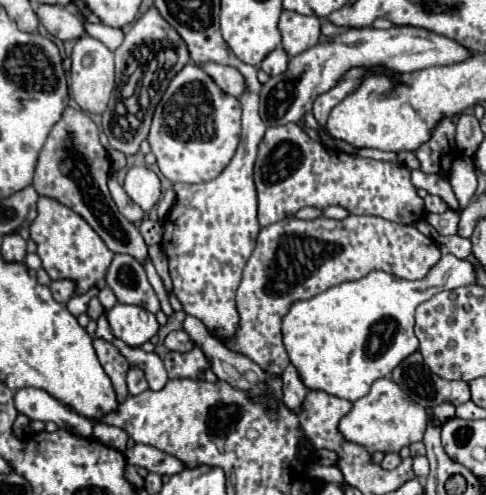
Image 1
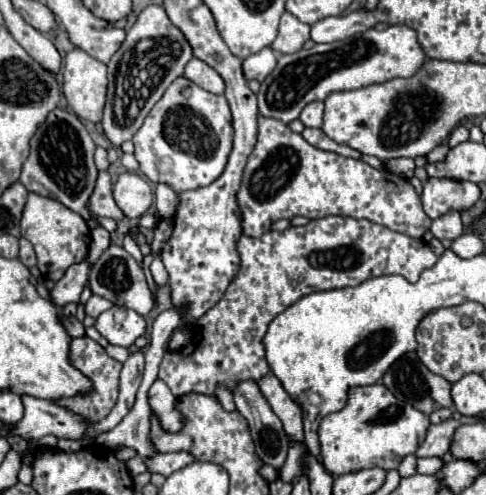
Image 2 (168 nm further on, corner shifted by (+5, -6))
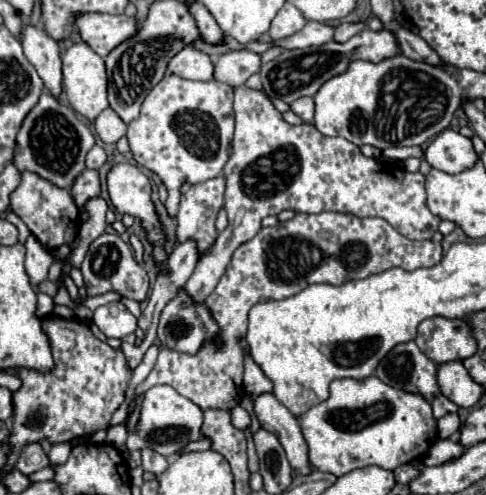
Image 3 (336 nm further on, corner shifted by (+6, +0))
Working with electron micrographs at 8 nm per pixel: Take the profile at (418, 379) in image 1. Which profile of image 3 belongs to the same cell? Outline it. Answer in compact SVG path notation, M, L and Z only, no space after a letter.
M414 341L396 345L378 365L376 377L386 385L404 389L410 393L420 393L428 401L440 395L436 383L436 363L432 363Z

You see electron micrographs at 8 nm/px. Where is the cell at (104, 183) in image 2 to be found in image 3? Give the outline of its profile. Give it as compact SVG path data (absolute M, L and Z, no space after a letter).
M84 169L84 173L80 173L80 177L76 177L74 185L70 187L70 195L72 195L72 199L74 199L74 203L76 203L78 207L82 207L88 199L98 197L98 195L100 195L98 171Z

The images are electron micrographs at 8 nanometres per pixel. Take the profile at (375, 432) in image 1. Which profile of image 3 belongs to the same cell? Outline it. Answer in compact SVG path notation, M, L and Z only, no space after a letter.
M378 377L366 379L336 379L330 385L330 397L314 405L298 417L304 441L308 445L308 461L314 469L342 477L352 469L378 465L382 469L396 469L404 463L420 461L438 439L438 423L432 415L432 405L418 393L408 393L382 383Z

